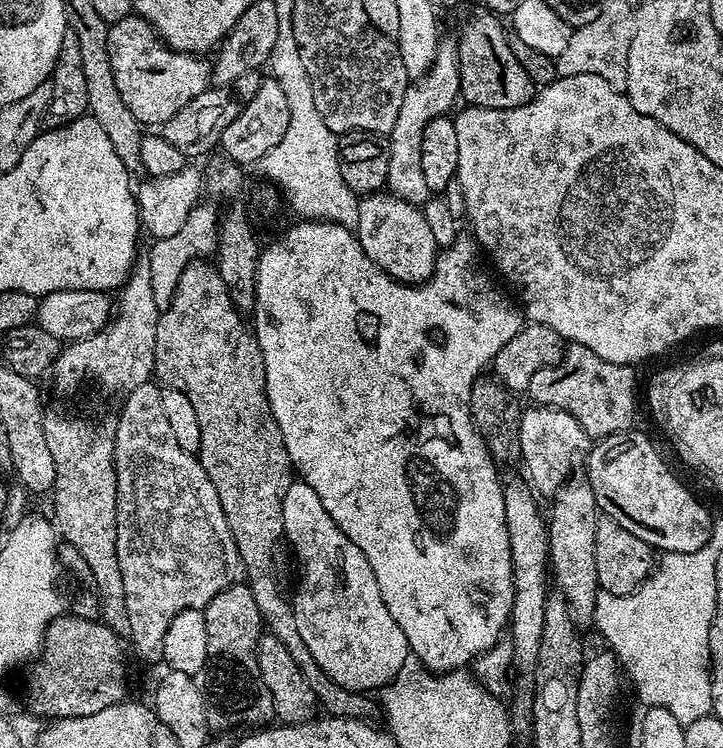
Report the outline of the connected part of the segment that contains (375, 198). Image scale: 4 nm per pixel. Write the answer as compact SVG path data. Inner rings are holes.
M387 190L373 192L371 196L365 196L360 201L358 224L354 231L362 250L366 250L366 258L370 258L374 266L381 268L385 274L400 284L424 284L434 274L438 249L434 242L434 233L430 231L430 225L424 217L423 207L393 196Z

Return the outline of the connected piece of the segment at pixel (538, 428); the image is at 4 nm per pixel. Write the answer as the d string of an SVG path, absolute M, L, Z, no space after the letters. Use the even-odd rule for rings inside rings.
M531 407L523 409L520 427L520 460L525 472L523 475L541 497L551 498L568 481L569 476L577 471L576 463L579 460L581 463L587 457L590 437L570 414L557 408Z

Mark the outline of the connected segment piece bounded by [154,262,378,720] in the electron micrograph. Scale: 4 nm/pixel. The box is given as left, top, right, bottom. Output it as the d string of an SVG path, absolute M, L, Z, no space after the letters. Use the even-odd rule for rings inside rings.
M208 262L188 264L182 272L171 306L160 313L158 334L154 342L154 376L163 387L182 390L182 394L190 398L198 413L198 426L202 430L198 459L202 470L206 470L206 478L210 478L210 482L214 482L214 490L218 490L218 502L222 502L234 546L238 546L242 572L245 577L248 575L246 583L254 594L254 602L258 602L258 614L263 627L274 638L278 638L286 650L290 650L290 658L294 658L294 662L298 662L298 670L306 674L310 690L314 690L319 707L327 715L341 716L347 720L368 720L378 712L377 701L369 693L338 686L338 682L334 682L322 671L318 662L314 662L310 650L306 650L306 642L302 642L302 634L298 634L293 601L289 597L287 600L280 593L280 584L275 580L276 568L272 563L276 560L276 547L282 544L284 534L282 502L286 498L286 490L290 490L294 482L294 469L282 430L278 430L274 410L270 410L260 344L256 341L253 329L249 325L247 328L240 316L243 316L241 309L234 306L228 288L215 267Z

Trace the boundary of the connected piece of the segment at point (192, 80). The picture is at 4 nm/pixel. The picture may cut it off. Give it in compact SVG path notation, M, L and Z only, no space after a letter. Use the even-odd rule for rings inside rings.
M133 14L108 25L106 46L110 50L110 70L114 70L114 86L118 86L122 102L126 102L130 114L134 114L134 118L138 118L142 126L163 126L170 118L174 118L174 114L178 114L178 110L182 110L182 106L186 106L186 102L198 98L198 94L208 91L212 84L212 64L204 61L207 59L203 55L175 52L160 39L150 21L141 16Z

